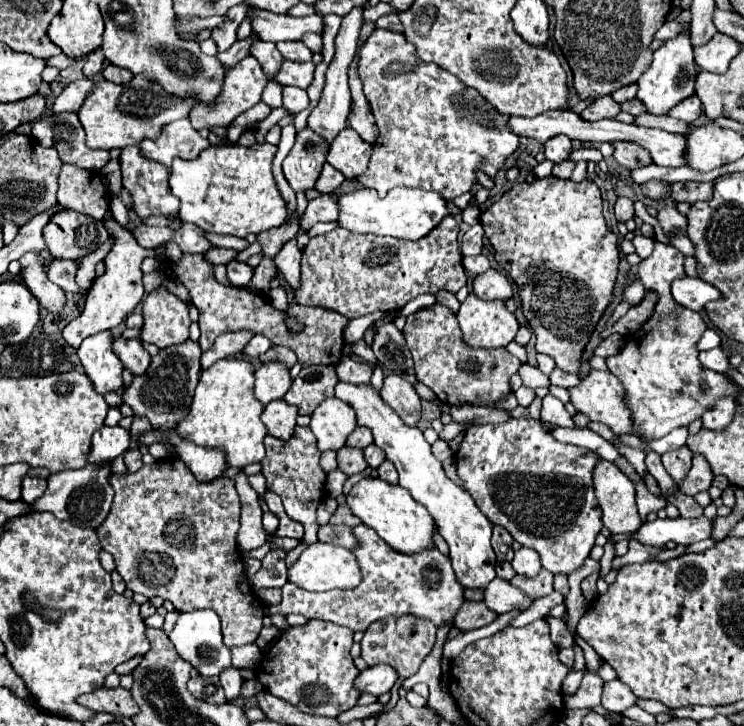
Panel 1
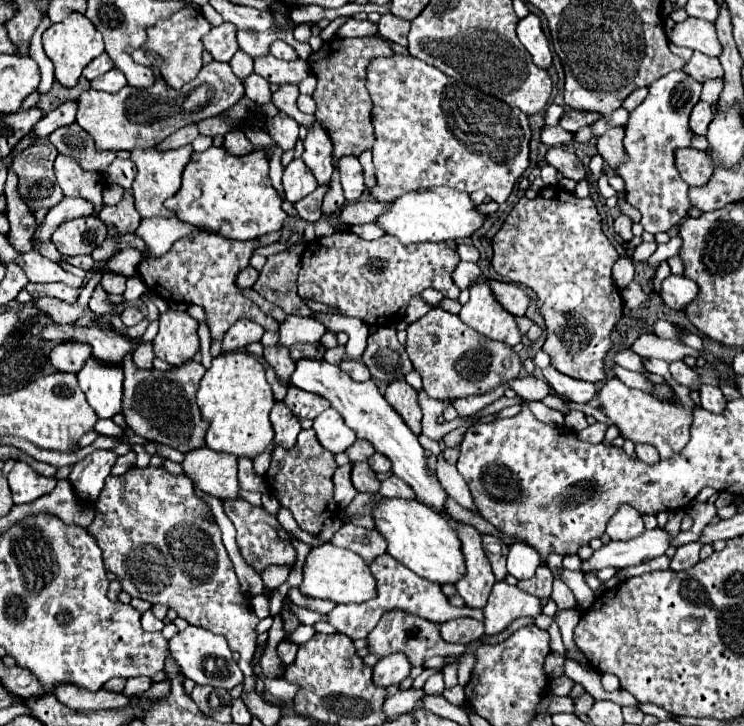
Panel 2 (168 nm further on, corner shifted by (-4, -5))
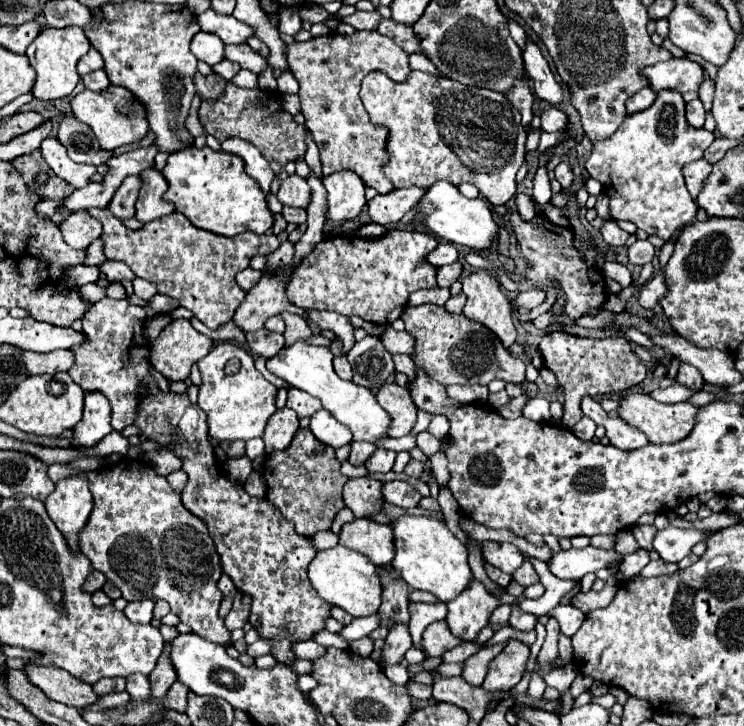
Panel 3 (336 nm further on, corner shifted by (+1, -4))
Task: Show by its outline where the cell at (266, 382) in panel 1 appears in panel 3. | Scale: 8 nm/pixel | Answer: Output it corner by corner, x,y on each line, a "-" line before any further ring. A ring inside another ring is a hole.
266,328
248,332
246,340
248,340
250,350
264,358
272,358
272,356
276,356
276,352
280,352
284,348
284,336
278,332
268,332

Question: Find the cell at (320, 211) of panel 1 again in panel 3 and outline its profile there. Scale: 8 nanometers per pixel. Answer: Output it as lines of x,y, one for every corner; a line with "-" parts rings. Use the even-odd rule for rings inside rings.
412,186
412,188
400,188
390,194
378,194
374,200
368,202
368,212
372,222
380,226
400,222
402,216
420,200
420,196
424,196
424,192
428,192
428,188

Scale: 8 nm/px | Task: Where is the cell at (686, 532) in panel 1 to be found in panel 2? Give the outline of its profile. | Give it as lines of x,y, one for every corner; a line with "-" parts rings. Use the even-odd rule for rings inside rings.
655,527
629,541
611,541
603,545
599,551
595,551
589,561
583,561
581,571
585,573
591,569
603,569
609,565
617,569
625,569
631,565
645,563
649,559
665,555
673,539
675,535
669,535
663,527

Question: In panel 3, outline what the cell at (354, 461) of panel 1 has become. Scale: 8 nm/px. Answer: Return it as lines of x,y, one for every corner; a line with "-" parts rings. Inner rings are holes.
352,478
344,486
344,504
356,518
368,518
380,504
384,504
382,482
374,478

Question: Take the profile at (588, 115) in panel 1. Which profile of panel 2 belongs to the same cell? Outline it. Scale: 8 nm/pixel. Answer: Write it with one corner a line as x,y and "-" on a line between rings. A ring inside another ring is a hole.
567,109
565,111
565,115
561,117
561,127
565,129
565,131
571,131
571,133
575,133
575,131
579,131
579,129
583,129
583,127
591,127
595,121
599,121
599,119
603,119
601,117
601,113
589,113
589,111
573,111
573,109

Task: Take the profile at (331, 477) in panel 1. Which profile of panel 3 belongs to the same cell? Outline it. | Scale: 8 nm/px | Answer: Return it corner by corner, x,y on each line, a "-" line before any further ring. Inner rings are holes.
342,462
342,474
348,476
348,478
362,478
362,476
368,476
368,470
364,466
352,466
350,462

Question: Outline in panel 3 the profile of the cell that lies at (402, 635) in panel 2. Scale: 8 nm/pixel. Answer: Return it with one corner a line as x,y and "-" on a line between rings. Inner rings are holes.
388,568
386,572
382,572
380,576
382,580
382,606
378,610
380,618
382,618
382,626
390,628
396,622
408,622
410,614
408,614
408,594
410,588
408,584
404,584
404,580
400,580
400,574
394,568

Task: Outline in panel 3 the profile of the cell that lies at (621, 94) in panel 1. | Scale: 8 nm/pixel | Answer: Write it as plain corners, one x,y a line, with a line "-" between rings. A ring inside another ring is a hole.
642,88
638,90
632,98
628,98
626,102
626,108
628,108
628,114
636,114
636,112
642,112
644,108
650,108
652,100
656,100
656,92
650,90
650,88

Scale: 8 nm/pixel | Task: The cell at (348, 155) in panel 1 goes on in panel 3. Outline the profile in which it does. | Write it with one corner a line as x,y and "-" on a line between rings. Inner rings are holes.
342,170
324,176
324,188
328,192
328,216
330,222
344,222
356,218
364,204
364,182
350,170

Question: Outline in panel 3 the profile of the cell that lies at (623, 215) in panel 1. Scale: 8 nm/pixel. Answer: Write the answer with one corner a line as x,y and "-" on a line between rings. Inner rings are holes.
608,220
604,226
602,226
602,238
604,238
604,242
608,244
608,246
614,246
614,248
618,248
618,246
624,246
626,244
626,240
628,240
628,232
624,232
624,230
620,230
618,228
618,224
614,222
614,220

